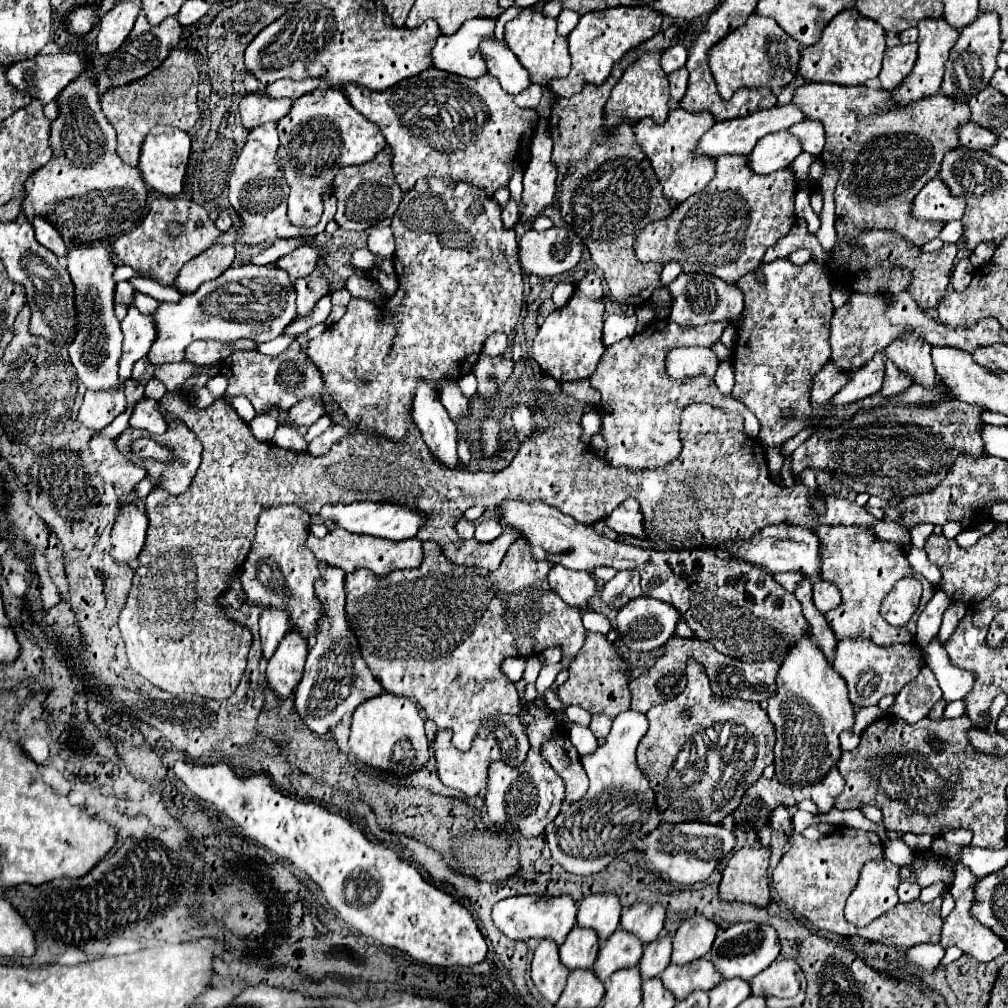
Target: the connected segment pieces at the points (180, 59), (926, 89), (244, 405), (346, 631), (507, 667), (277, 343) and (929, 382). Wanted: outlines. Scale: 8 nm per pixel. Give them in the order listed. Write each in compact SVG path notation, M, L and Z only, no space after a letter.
M173 49L149 75L123 87L111 87L101 95L103 113L117 131L117 153L127 165L139 165L143 139L155 125L173 125L183 131L191 131L195 127L199 119L197 85L199 71L195 67L195 59L187 51Z
M943 17L923 19L923 21L919 21L917 29L919 29L919 39L917 39L919 55L917 55L917 61L915 61L911 73L903 79L903 83L895 91L891 91L891 101L895 105L911 105L915 101L921 101L925 97L939 93L939 87L941 87L941 81L943 81L943 65L945 65L949 51L955 45L957 35L959 35L959 31L953 29L951 25L947 25L947 21Z
M225 395L222 396L231 407L233 407L238 415L247 423L249 423L256 415L253 406L250 401L243 396L236 397L227 397Z
M329 567L317 585L319 599L327 601L325 621L321 623L321 631L315 637L315 643L307 655L305 673L295 691L295 711L299 713L303 723L319 737L331 731L331 727L335 727L345 717L351 717L361 703L385 693L383 685L371 675L367 665L361 661L357 639L351 627L347 625L343 577L343 569Z
M521 657L507 658L501 663L501 668L508 679L516 683L523 676L525 659Z
M281 335L269 342L260 343L257 351L262 354L277 356L282 353L298 336Z
M905 333L901 339L887 345L885 351L887 357L897 365L897 369L909 375L913 383L933 389L937 373L931 363L931 345L927 341L921 341L919 335Z

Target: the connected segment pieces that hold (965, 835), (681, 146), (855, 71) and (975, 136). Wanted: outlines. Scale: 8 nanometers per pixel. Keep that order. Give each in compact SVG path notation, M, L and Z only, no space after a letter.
M953 829L953 831L947 831L947 833L943 835L943 839L945 839L947 843L953 843L953 845L963 847L970 845L972 833L971 831L967 831L967 829Z
M675 107L663 125L655 125L655 121L649 117L641 119L633 125L635 139L641 145L647 159L651 161L655 175L659 177L659 181L663 185L665 199L675 201L675 203L683 203L685 199L689 199L691 195L695 195L703 187L707 187L707 183L713 179L715 161L707 161L707 157L705 159L691 157L699 137L707 129L711 129L711 125L715 125L715 119L711 117L711 113L699 113L697 115L697 113L689 113L681 107Z
M839 13L839 17L835 17L825 29L823 35L819 39L817 45L813 47L805 47L801 51L801 59L799 59L799 71L797 77L801 77L803 81L809 83L817 83L819 79L823 79L825 83L837 83L837 85L865 85L865 81L875 79L881 71L881 59L883 59L883 51L885 51L885 31L879 23L863 17L861 13Z
M967 121L963 125L959 125L959 145L961 147L967 147L967 149L989 149L991 145L995 145L997 137L989 131L989 129L983 129L981 125L975 125L973 121Z

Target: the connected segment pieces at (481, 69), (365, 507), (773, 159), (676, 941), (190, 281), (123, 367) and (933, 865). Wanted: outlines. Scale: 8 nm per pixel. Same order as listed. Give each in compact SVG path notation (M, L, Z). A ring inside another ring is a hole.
M475 17L465 21L457 33L437 37L431 49L431 67L477 79L487 73L483 57L479 57L479 41L493 35L495 19Z
M359 501L349 505L323 505L319 519L325 525L339 525L341 529L357 535L371 535L391 541L405 541L415 537L419 525L423 525L423 515L415 513L413 509L403 509L401 505L387 505L387 503L371 503L371 501Z
M775 131L759 139L751 155L747 155L747 165L753 173L769 175L789 167L799 153L803 153L801 143L791 133Z
M703 915L683 921L673 937L671 963L687 965L695 959L705 957L713 945L715 933L717 933L715 923Z
M215 245L207 249L207 253L201 253L199 257L191 259L181 267L181 273L175 281L175 289L181 293L195 293L199 285L217 279L221 273L225 273L235 257L233 245Z
M129 305L127 317L121 321L121 329L125 341L123 341L123 357L119 361L119 377L127 381L131 377L133 363L149 353L151 341L155 341L155 327L151 325L151 317L139 313L133 305Z
M917 851L913 855L913 863L911 865L903 865L899 869L899 877L901 881L915 881L921 889L929 887L933 883L945 883L945 891L941 893L941 897L945 897L951 891L953 879L957 873L957 863L951 857L943 857L937 855L935 851Z

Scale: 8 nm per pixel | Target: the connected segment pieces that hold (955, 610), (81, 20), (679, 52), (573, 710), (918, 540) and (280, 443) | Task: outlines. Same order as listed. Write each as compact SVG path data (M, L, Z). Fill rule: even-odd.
M955 601L955 606L949 606L949 608L946 609L939 630L939 639L941 639L943 643L945 643L945 639L950 637L953 631L955 631L955 627L957 627L966 612L967 606L961 603L961 601Z
M79 7L79 11L75 11L71 15L69 29L73 33L87 33L87 31L91 31L91 27L93 27L93 9Z
M675 43L671 49L667 49L663 53L663 59L661 59L661 67L665 73L671 73L671 71L677 71L681 67L685 67L687 63L687 47L683 43Z
M567 707L565 709L567 717L573 721L573 723L579 723L579 725L589 725L589 719L591 719L591 713L587 713L585 709L579 709L579 707Z
M927 523L925 525L915 525L911 529L911 543L913 543L913 547L923 549L927 539L929 539L929 535L931 535L931 525L927 525Z
M281 427L275 431L275 437L273 437L273 443L281 449L287 449L287 451L295 451L295 453L303 453L307 451L307 443L303 439L301 433L297 433L297 429L289 429L289 427Z

